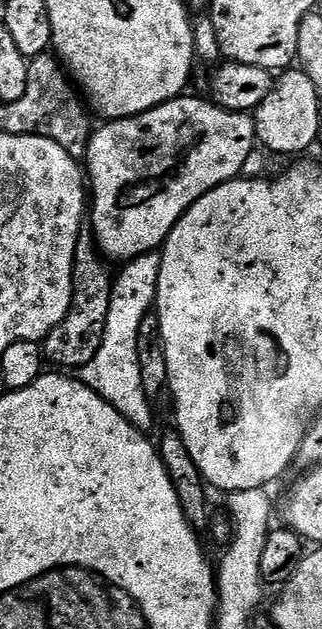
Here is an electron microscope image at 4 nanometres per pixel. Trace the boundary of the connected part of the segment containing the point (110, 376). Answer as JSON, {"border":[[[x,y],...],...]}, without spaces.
{"border":[[[149,252],[132,258],[119,267],[112,279],[112,295],[110,296],[110,316],[106,320],[106,328],[102,336],[102,344],[98,348],[94,360],[81,366],[78,377],[86,388],[98,392],[102,400],[118,408],[121,416],[141,432],[148,432],[152,426],[153,399],[146,396],[146,388],[142,388],[142,368],[138,364],[138,334],[142,328],[142,320],[153,313],[158,292],[158,272],[162,272],[160,254]]]}

